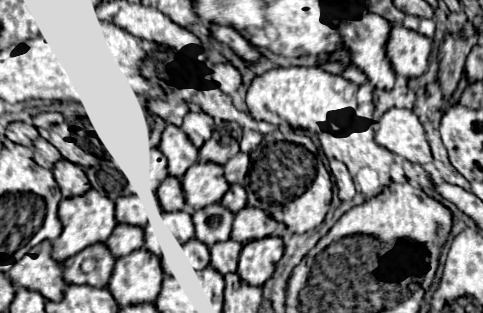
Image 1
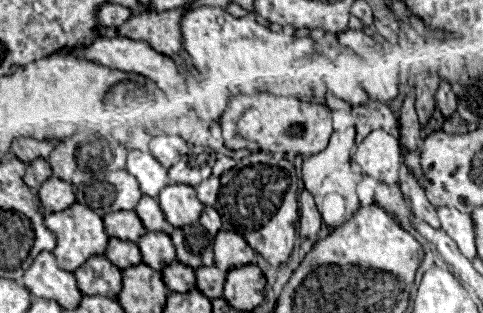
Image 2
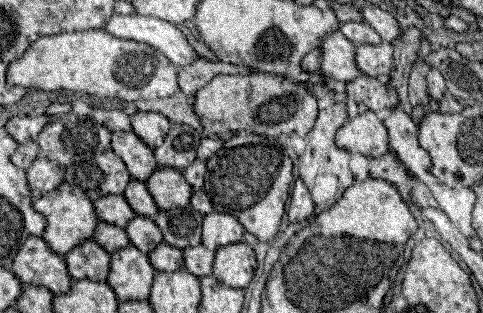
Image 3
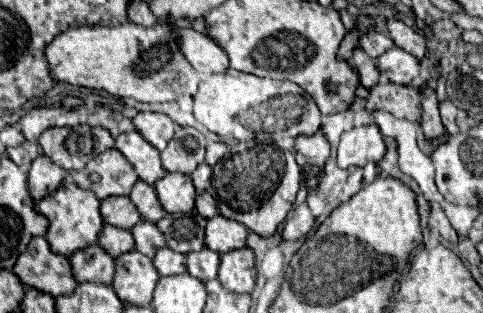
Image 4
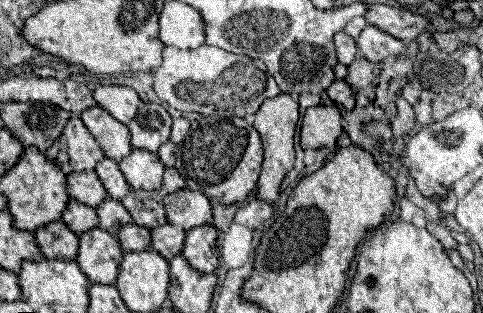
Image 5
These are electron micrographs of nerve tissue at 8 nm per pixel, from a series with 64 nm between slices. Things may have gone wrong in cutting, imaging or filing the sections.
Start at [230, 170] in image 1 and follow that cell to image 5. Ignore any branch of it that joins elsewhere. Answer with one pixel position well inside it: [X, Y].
[166, 154]

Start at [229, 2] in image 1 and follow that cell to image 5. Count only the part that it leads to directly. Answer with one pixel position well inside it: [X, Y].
[298, 48]

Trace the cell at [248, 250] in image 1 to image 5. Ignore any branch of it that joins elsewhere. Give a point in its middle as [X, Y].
[201, 245]

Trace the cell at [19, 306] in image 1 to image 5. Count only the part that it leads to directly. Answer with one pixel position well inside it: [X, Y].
[5, 286]

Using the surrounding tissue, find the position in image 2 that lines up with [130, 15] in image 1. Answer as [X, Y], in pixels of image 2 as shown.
[91, 49]

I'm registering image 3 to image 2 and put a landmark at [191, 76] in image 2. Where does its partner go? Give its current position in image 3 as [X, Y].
[192, 47]

